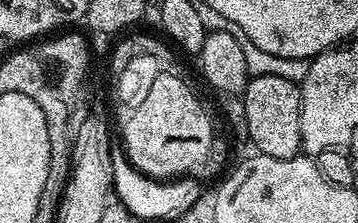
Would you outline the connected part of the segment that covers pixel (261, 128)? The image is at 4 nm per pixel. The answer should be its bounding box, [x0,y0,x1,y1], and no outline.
[240,76,302,159]

